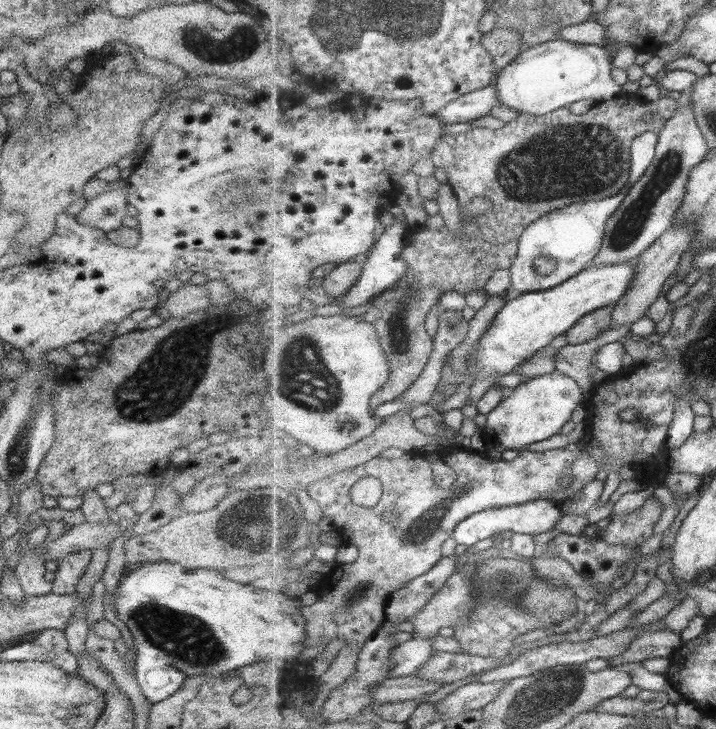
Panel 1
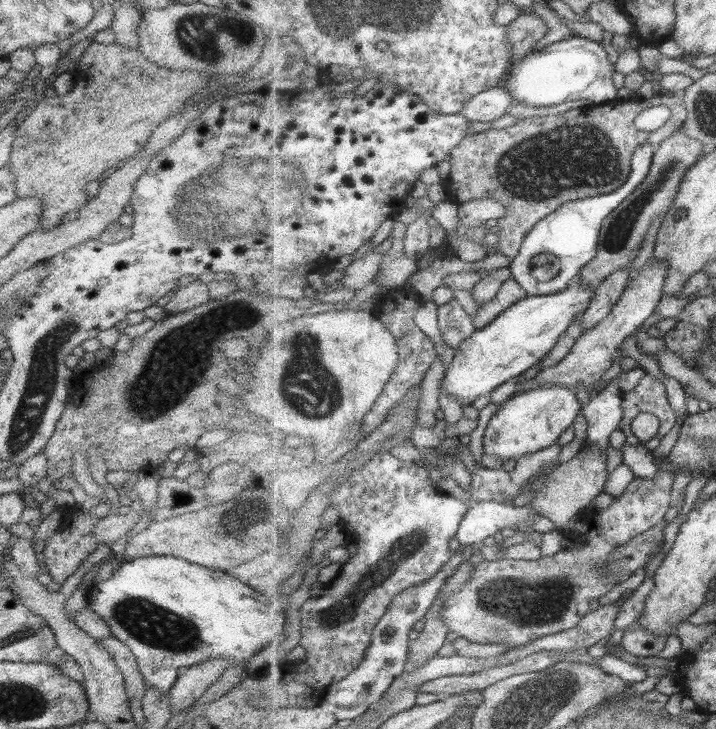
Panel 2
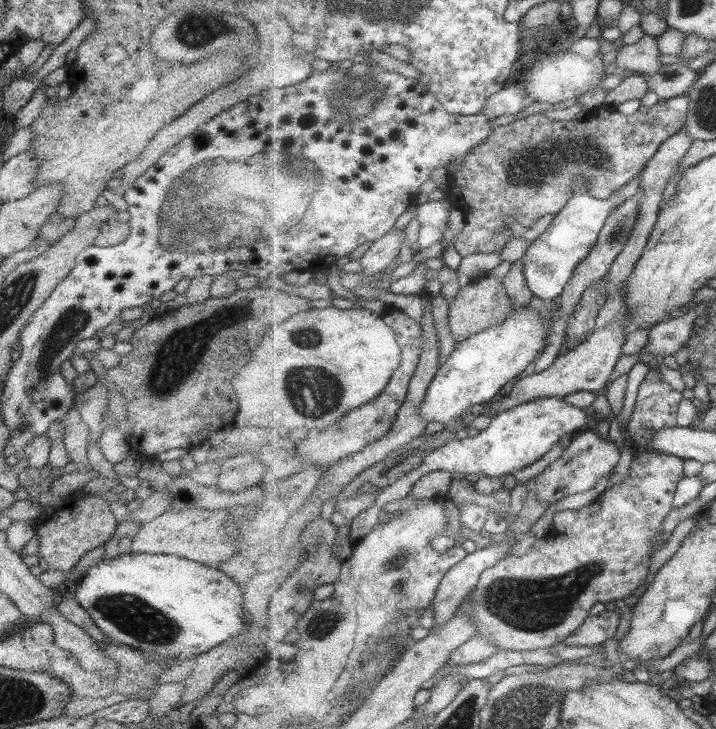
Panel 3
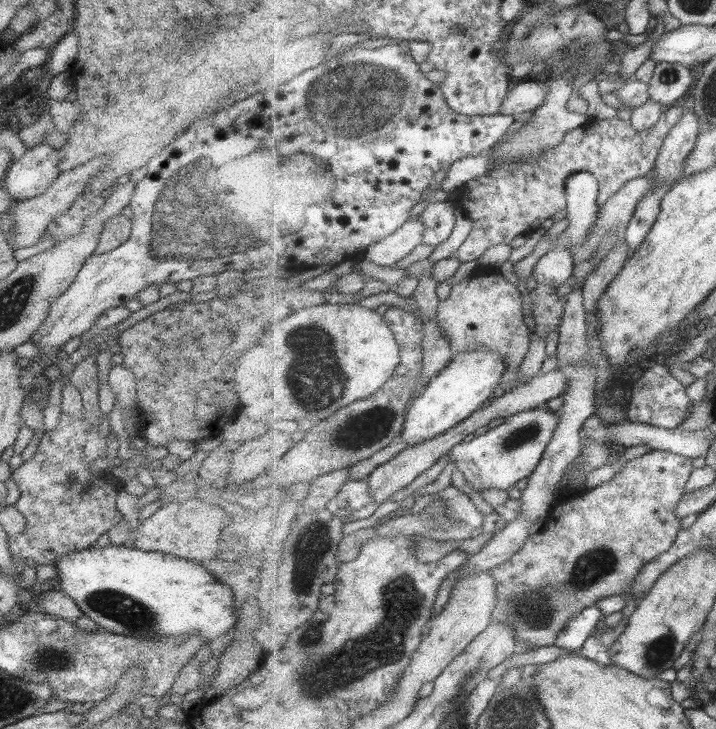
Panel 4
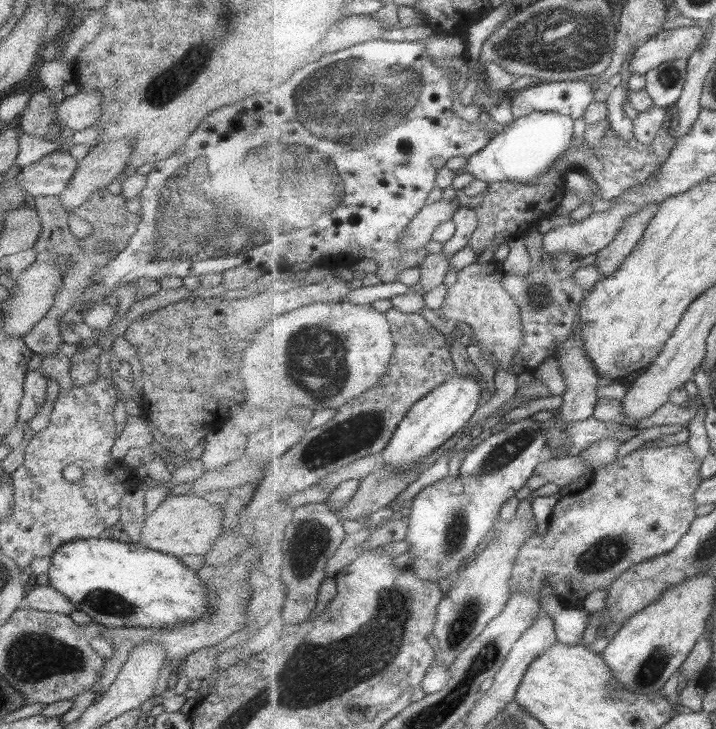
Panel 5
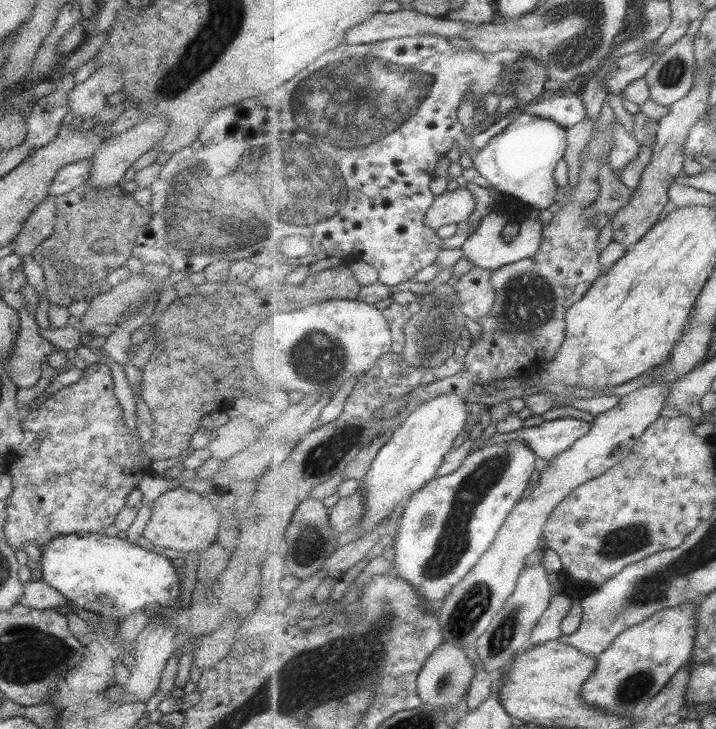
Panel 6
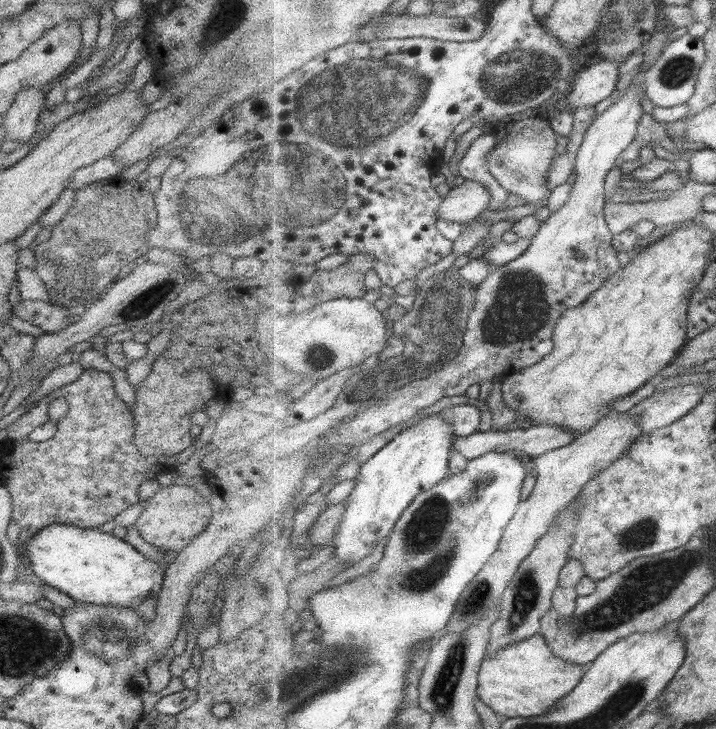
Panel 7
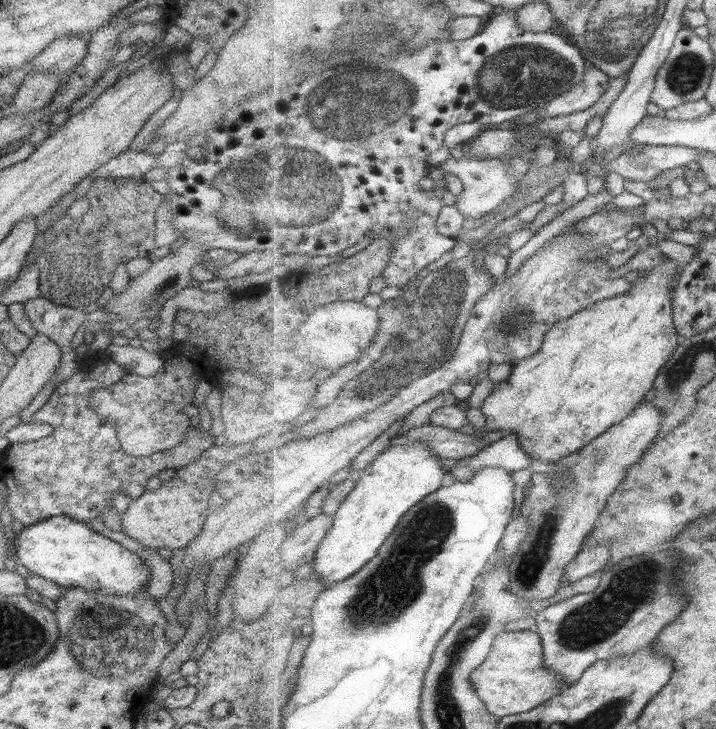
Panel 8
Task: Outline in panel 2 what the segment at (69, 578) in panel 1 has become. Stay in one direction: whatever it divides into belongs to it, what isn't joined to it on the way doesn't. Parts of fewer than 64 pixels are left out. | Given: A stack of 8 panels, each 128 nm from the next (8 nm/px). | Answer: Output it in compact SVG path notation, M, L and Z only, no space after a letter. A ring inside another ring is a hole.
M79 512L72 519L72 525L57 528L45 541L40 554L40 563L47 568L53 582L62 582L96 549L98 542L91 538L91 527L100 518Z

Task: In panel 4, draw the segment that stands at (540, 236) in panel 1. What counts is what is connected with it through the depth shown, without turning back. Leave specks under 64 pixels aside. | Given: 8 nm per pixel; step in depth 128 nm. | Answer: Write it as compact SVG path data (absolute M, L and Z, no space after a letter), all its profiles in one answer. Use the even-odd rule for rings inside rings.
M581 171L580 173L572 174L566 182L567 202L567 219L569 225L567 229L561 233L561 241L557 241L555 249L551 253L547 253L539 263L537 263L534 271L534 277L537 284L545 284L545 286L555 286L558 288L565 284L571 276L574 276L575 262L573 255L569 253L569 246L575 244L583 244L585 237L591 233L590 228L596 225L600 215L600 203L598 196L600 195L600 182L589 171Z

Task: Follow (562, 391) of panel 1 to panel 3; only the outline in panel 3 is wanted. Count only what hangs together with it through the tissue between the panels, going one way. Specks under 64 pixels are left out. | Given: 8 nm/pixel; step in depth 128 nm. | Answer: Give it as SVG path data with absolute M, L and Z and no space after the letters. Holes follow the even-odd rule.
M550 397L519 404L515 409L503 411L493 417L490 425L478 435L464 439L455 437L445 446L426 452L421 468L413 469L407 476L399 476L395 484L391 482L391 486L385 486L385 502L395 500L397 494L401 494L401 490L405 488L403 484L411 484L405 488L409 490L420 478L437 470L453 472L459 476L487 476L492 479L499 477L503 480L505 474L513 474L516 470L531 466L568 437L584 431L597 432L596 425L587 409L567 404L564 399Z

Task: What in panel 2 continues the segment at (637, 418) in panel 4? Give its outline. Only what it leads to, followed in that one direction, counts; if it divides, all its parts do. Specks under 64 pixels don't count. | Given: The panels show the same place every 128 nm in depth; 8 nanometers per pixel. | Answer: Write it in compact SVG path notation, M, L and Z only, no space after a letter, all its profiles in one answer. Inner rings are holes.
M645 372L631 391L623 392L622 406L624 417L619 428L626 435L627 442L633 446L642 444L651 450L657 448L665 434L671 432L678 421L678 414L671 408L671 402L668 400L667 387L660 378L650 373ZM645 412L654 414L660 420L660 432L647 442L640 441L632 429L633 421Z

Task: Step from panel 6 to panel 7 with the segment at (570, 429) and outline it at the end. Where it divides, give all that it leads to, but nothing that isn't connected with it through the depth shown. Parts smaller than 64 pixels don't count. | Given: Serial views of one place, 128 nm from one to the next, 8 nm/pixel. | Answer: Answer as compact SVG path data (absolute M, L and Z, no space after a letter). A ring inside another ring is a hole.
M558 424L533 425L523 429L517 428L512 431L477 431L475 434L466 437L455 436L452 450L456 450L461 455L467 458L468 461L473 461L489 452L510 452L525 451L531 457L538 457L552 450L562 449L564 446L571 444L577 438L577 434L558 426Z

